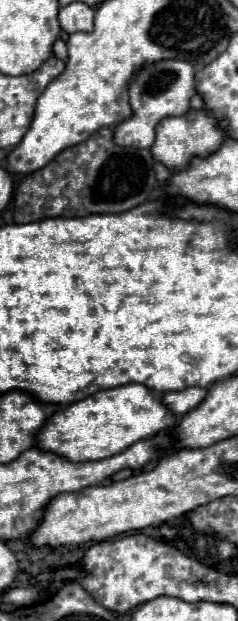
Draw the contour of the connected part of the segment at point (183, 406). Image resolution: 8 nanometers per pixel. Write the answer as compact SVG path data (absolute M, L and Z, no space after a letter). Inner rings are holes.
M192 386L192 388L186 388L186 390L180 390L180 392L166 392L162 396L162 402L176 414L176 416L184 416L188 414L190 410L194 410L206 396L206 390L204 388L198 388L198 386Z

